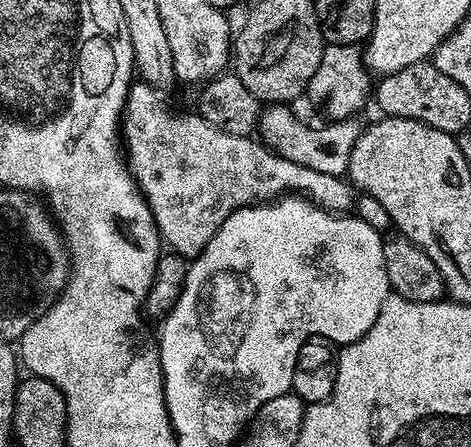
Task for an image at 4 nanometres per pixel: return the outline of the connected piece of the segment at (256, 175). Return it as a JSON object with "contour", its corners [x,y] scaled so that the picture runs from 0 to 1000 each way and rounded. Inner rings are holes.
{"contour":[[[280,188],[278,210],[270,217],[270,237],[278,244],[278,306],[265,315],[265,351],[295,430],[316,454],[340,532],[352,546],[357,539],[363,546],[357,550],[386,575],[423,575],[482,483],[497,468],[516,468],[522,459],[582,450],[603,436],[633,436],[667,450],[701,477],[722,481],[735,479],[752,461],[756,434],[728,396],[688,391],[682,383],[665,383],[665,374],[639,374],[575,340],[539,304],[486,302],[446,280],[420,251],[406,248],[393,262],[369,262],[355,248],[355,235],[338,208],[344,206],[331,192]]]}

